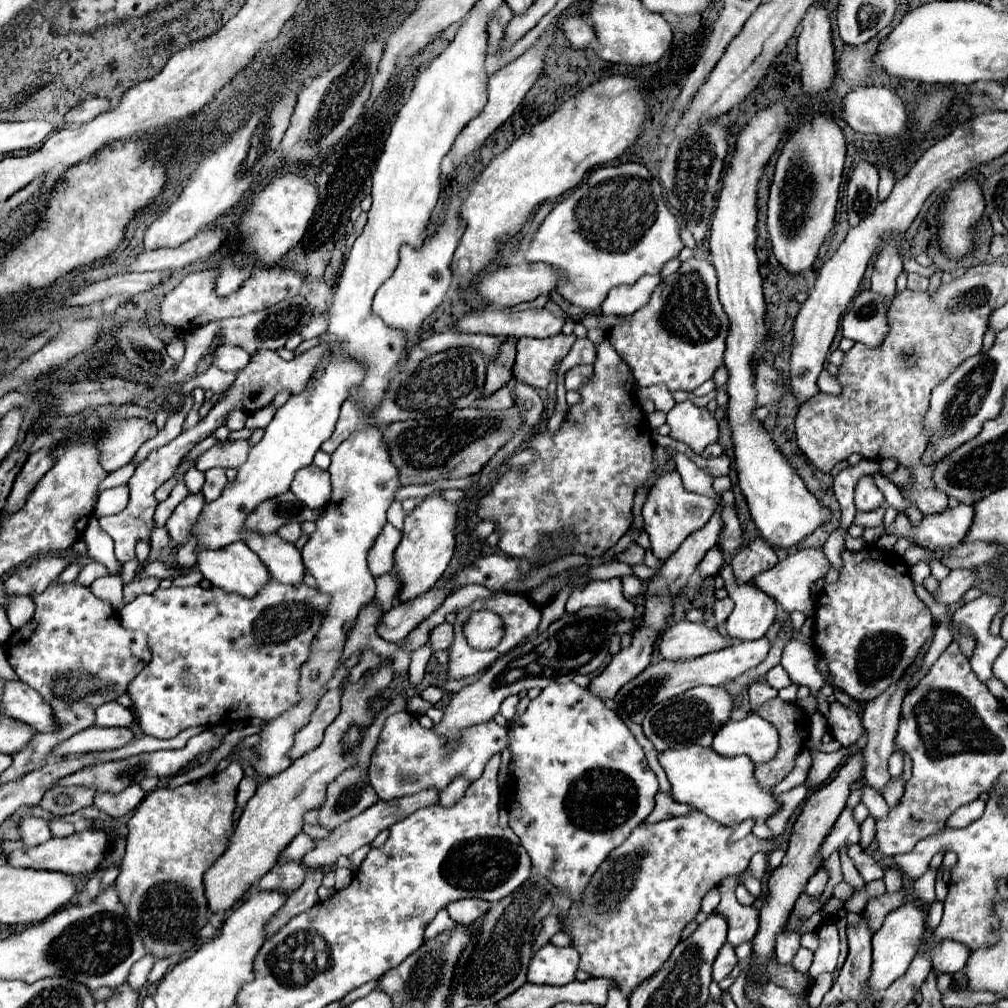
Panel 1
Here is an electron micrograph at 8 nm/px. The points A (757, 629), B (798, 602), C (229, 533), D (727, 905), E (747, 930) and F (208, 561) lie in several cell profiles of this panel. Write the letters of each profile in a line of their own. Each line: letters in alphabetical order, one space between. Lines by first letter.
A
B
C
D E
F

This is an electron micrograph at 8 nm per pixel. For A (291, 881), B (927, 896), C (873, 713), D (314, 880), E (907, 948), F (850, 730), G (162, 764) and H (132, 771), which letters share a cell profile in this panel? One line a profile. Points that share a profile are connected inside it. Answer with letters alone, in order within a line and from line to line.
A
B
C
D
E
F
G H

